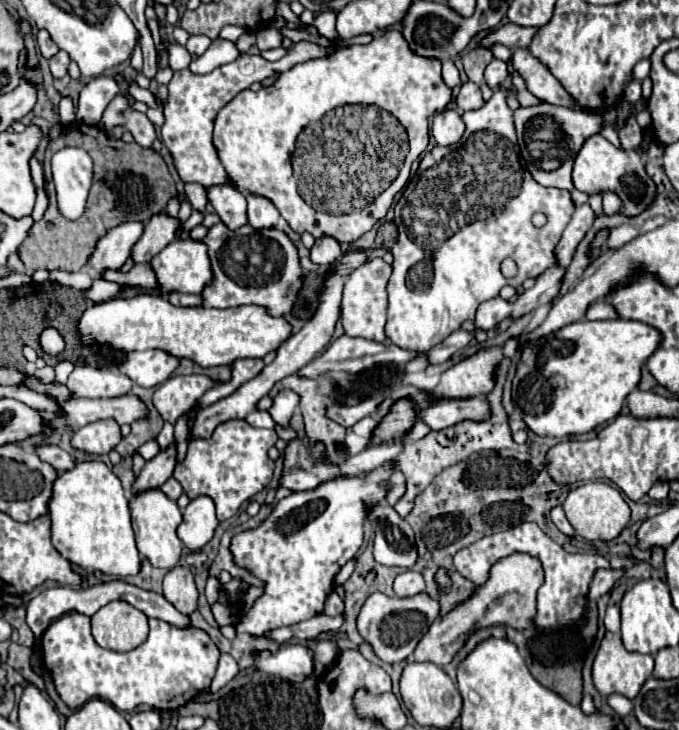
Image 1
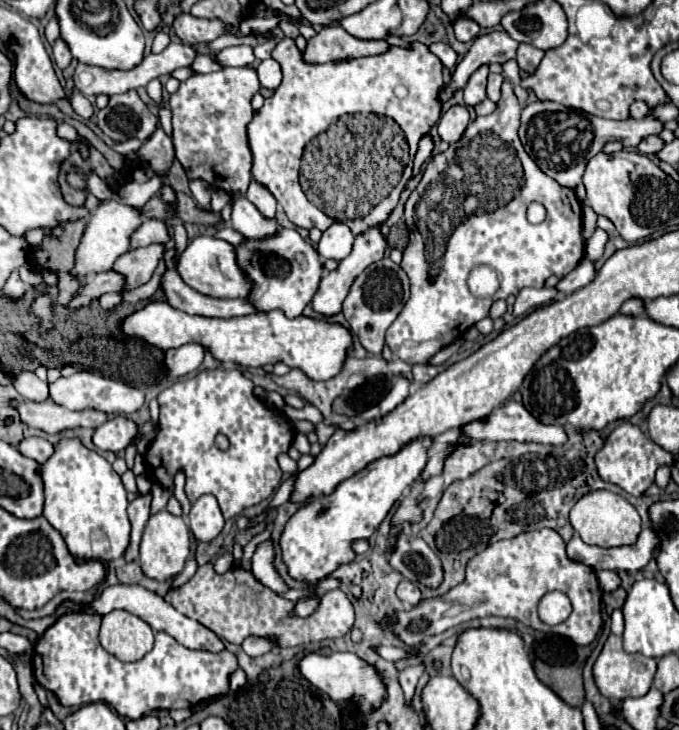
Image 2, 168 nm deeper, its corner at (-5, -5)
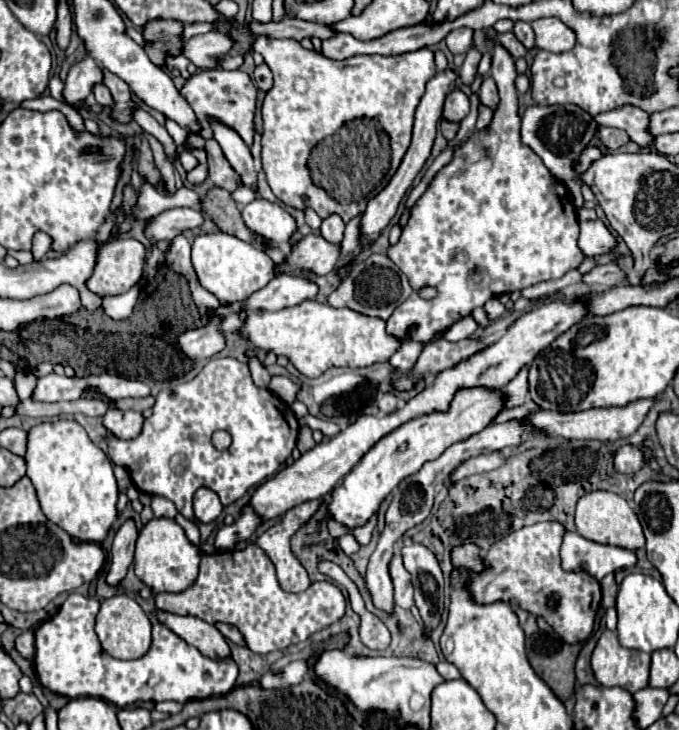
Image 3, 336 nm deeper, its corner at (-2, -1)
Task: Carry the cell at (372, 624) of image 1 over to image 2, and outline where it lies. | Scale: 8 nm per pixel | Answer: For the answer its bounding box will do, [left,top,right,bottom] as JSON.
[391,529,603,645]

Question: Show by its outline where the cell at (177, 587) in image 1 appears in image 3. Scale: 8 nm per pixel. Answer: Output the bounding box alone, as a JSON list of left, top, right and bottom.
[154,543,346,653]

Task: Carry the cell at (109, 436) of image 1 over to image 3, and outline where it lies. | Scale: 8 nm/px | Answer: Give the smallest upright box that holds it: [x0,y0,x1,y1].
[104,409,144,439]

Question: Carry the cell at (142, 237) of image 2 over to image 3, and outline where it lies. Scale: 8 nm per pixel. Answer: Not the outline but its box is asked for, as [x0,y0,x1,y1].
[144,209,204,245]

